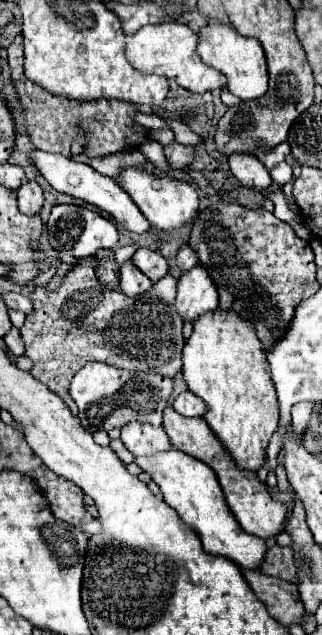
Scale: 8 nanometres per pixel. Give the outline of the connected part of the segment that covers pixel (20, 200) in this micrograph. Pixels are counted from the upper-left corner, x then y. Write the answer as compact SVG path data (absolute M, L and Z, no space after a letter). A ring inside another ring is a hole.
M27 181L17 189L17 207L21 213L39 213L43 205L43 193L37 181Z

